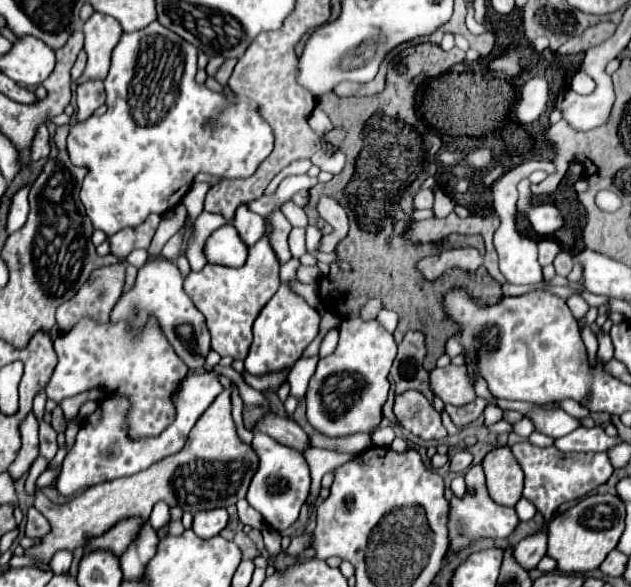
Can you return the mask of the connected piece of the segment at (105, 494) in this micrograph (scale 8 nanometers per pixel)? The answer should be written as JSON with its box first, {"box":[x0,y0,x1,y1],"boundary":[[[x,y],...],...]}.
{"box":[24,389,258,565],"boundary":[[[224,389],[216,397],[216,403],[212,403],[212,407],[208,407],[208,411],[204,411],[204,415],[196,421],[192,435],[188,435],[188,443],[176,455],[170,455],[136,475],[92,485],[64,505],[52,503],[42,491],[36,491],[34,507],[50,521],[50,533],[44,535],[38,545],[24,549],[24,555],[36,563],[48,565],[56,551],[86,547],[88,539],[104,535],[122,519],[136,515],[148,519],[154,503],[158,501],[164,501],[170,507],[178,505],[190,513],[234,505],[246,497],[248,483],[256,473],[256,463],[258,459],[252,447],[242,443],[236,435],[236,425],[230,415],[230,389]]]}

